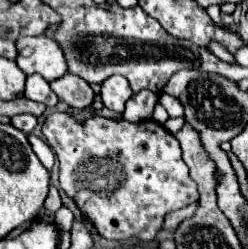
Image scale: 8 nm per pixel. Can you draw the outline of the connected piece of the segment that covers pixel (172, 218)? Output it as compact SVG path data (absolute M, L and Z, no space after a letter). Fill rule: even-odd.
M192 203L192 205L188 205L188 207L184 207L184 209L178 209L178 211L170 211L170 213L164 217L164 229L174 231L174 229L180 225L180 221L192 217L192 215L196 213L196 209L198 209L198 203Z

